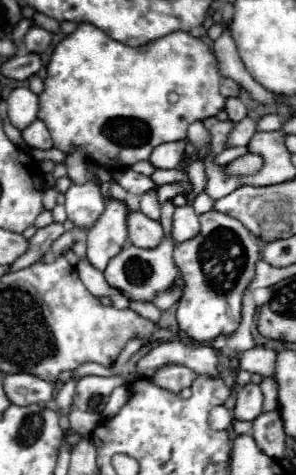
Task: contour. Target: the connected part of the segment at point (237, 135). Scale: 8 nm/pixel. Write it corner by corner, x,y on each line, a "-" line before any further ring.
246,116
242,122
238,122
236,128
228,136
228,146
246,146
256,132
256,124
258,122
250,116

